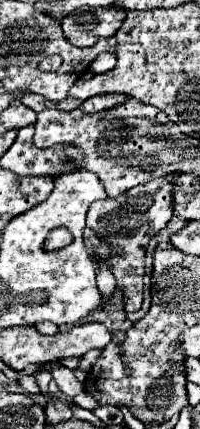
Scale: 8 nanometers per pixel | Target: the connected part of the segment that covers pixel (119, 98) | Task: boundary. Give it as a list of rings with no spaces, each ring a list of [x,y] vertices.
[[[113,93],[113,95],[97,95],[97,97],[87,99],[79,109],[83,109],[85,113],[99,113],[99,111],[107,111],[111,107],[117,107],[117,105],[121,105],[125,101],[127,101],[127,97],[125,95],[119,95],[119,93]]]

